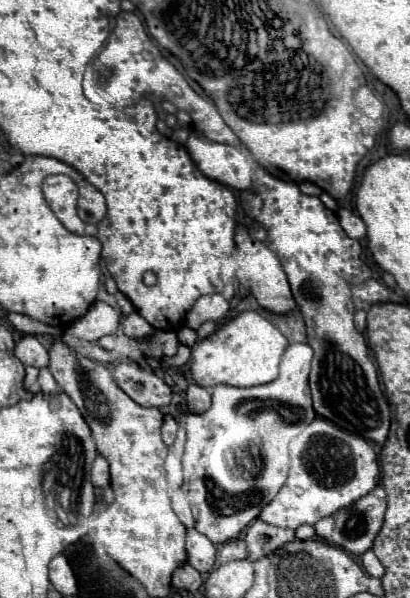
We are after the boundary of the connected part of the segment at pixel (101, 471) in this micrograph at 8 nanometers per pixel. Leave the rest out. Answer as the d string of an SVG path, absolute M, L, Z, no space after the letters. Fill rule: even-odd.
M97 455L93 469L91 469L91 481L95 487L107 487L109 485L109 465L103 455Z

